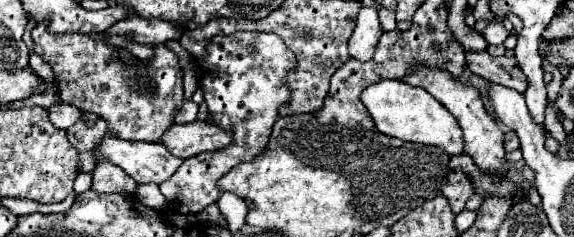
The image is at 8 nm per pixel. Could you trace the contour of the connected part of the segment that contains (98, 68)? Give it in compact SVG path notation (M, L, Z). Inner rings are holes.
M37 24L33 28L33 50L39 54L55 74L55 82L59 88L59 96L65 104L73 104L83 112L95 112L99 114L111 132L117 136L123 136L125 140L143 140L143 142L159 142L163 132L173 124L175 110L183 104L183 72L177 62L177 54L167 50L167 46L159 46L155 50L155 56L151 60L137 60L135 64L125 64L117 56L117 48L95 40L89 34L63 34L55 36L47 32L47 24Z

